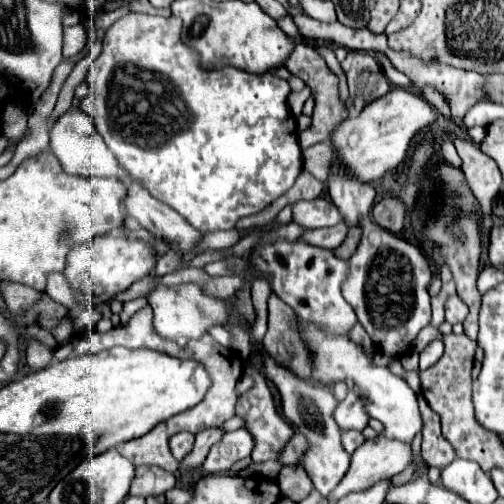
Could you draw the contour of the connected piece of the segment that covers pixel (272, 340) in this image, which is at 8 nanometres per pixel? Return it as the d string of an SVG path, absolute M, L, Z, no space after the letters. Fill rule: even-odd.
M274 294L268 298L268 332L262 346L276 364L300 378L308 378L308 354L304 354L300 338L292 334L292 328L288 328L288 318L292 318L292 314L292 308L276 300Z

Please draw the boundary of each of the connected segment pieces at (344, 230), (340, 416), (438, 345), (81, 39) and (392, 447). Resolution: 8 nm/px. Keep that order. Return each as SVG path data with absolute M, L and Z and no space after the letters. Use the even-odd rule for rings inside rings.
M344 222L330 226L330 228L318 228L318 230L306 230L302 234L302 240L314 246L324 246L324 248L338 248L348 234L348 226Z
M348 394L346 400L340 402L338 408L334 410L334 420L340 432L348 432L348 430L364 430L370 418L368 414L364 414L360 398L356 398L354 394Z
M438 338L432 340L432 342L420 352L420 370L426 370L426 368L434 366L434 362L440 360L442 352L444 352L444 344L442 344L442 340L438 340Z
M82 24L64 28L64 58L78 56L86 48L86 30Z
M384 434L366 440L352 454L352 464L344 482L336 486L334 500L340 500L352 490L364 490L376 484L380 478L392 478L400 474L412 462L412 446L408 442L390 440Z

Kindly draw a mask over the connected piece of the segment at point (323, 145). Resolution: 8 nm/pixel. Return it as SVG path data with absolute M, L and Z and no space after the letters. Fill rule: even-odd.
M320 142L316 146L310 146L306 150L302 150L302 158L304 158L304 170L310 172L314 178L320 178L322 182L326 182L328 174L330 174L330 160L332 160L332 150L328 150L330 144L328 142Z

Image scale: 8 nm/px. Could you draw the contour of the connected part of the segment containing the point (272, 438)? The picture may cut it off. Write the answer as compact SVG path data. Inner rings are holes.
M246 366L246 372L252 374L252 378L254 378L254 388L240 396L236 414L246 420L246 428L252 430L252 436L256 438L256 450L252 452L252 462L256 462L256 464L262 464L262 462L266 462L266 460L278 462L278 458L280 458L284 446L286 446L286 444L292 440L292 436L294 436L294 426L278 414L278 410L276 410L276 406L274 406L272 392L268 390L266 378L262 376L262 372L260 372L258 368L250 368L250 366Z

